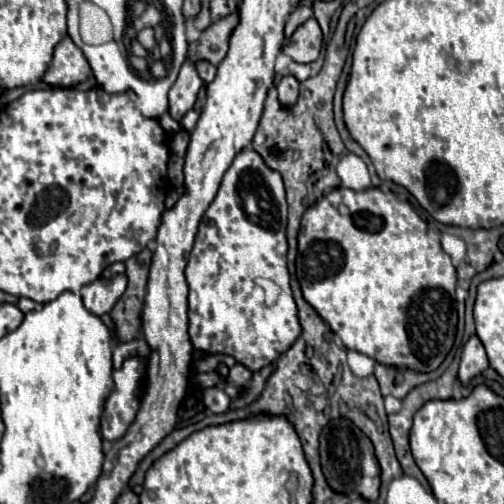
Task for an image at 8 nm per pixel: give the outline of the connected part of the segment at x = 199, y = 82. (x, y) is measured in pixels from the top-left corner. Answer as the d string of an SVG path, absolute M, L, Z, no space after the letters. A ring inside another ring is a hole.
M187 59L179 71L177 81L173 83L173 87L169 91L169 113L173 119L181 121L181 117L189 109L193 109L203 85L205 85L203 79L195 71L195 63L191 59Z

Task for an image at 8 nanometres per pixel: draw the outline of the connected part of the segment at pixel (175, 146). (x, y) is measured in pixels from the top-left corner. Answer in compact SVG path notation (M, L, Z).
M175 133L173 139L171 139L171 151L179 157L185 157L185 151L187 151L187 145L189 145L189 133Z

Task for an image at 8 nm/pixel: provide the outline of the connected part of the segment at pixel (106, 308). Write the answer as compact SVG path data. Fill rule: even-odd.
M121 273L121 275L113 275L111 279L99 277L97 281L85 285L81 289L81 297L91 313L103 315L113 309L113 305L123 297L125 289L127 289L127 275Z

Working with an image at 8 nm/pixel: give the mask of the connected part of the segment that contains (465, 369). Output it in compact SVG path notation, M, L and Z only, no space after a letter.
M471 335L469 341L463 345L461 365L459 365L459 381L463 385L467 385L469 379L479 375L481 371L485 371L487 365L489 365L489 359L487 359L483 343L479 341L477 335Z

